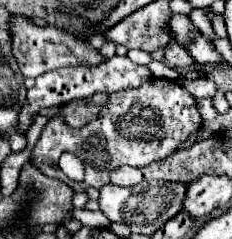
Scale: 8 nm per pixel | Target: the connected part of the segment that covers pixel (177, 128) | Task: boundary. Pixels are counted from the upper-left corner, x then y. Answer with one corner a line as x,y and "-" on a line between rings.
151,79
139,89
123,89
111,93
109,103
101,111
99,119
81,129
67,127
59,117
49,119
31,153
29,163
33,163
47,177
63,179
59,157
63,151
75,153
85,165
85,181
71,183
71,187
77,193
85,193
87,187
105,187
111,173
121,165
145,167
147,163
171,157
189,137
197,135
199,129
201,115
197,111
195,97
173,79

